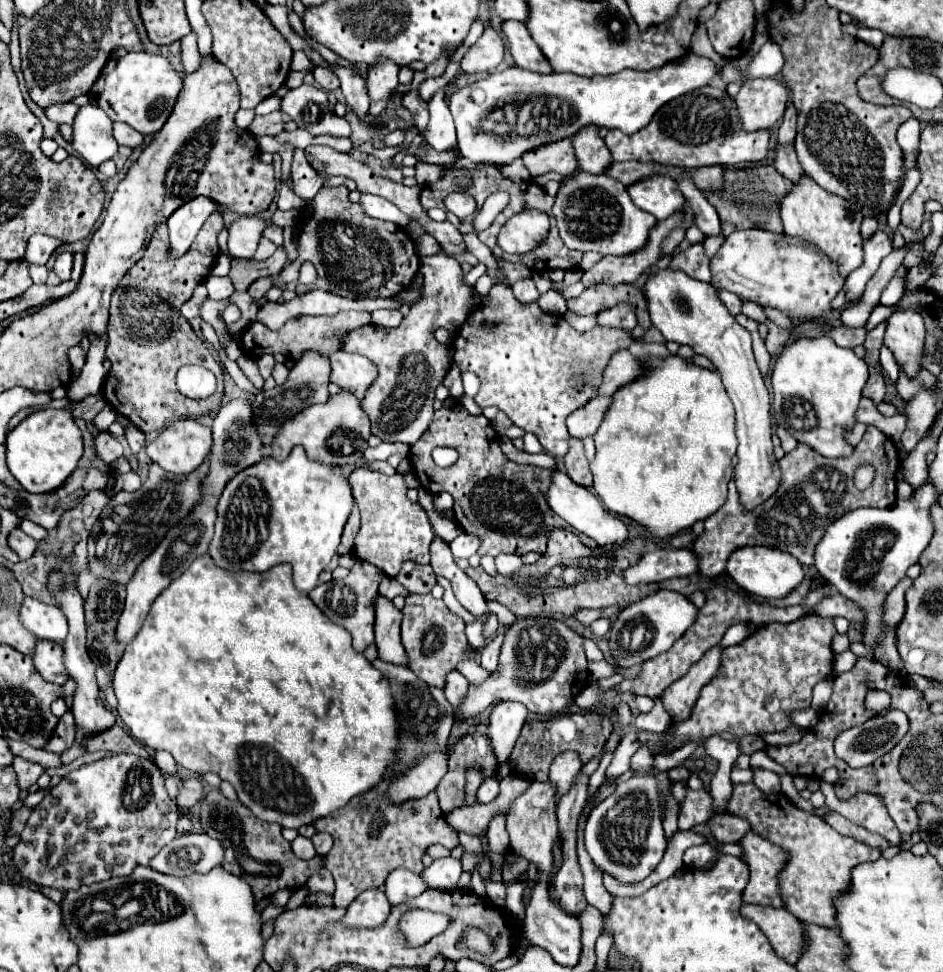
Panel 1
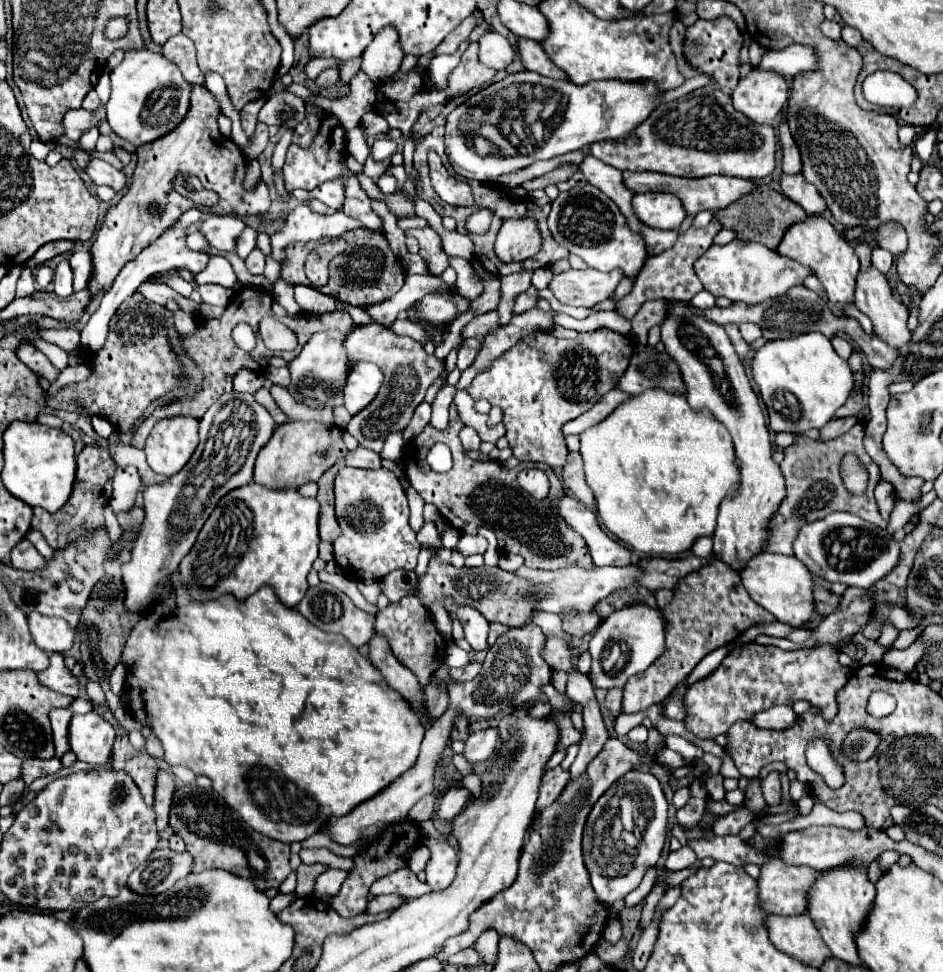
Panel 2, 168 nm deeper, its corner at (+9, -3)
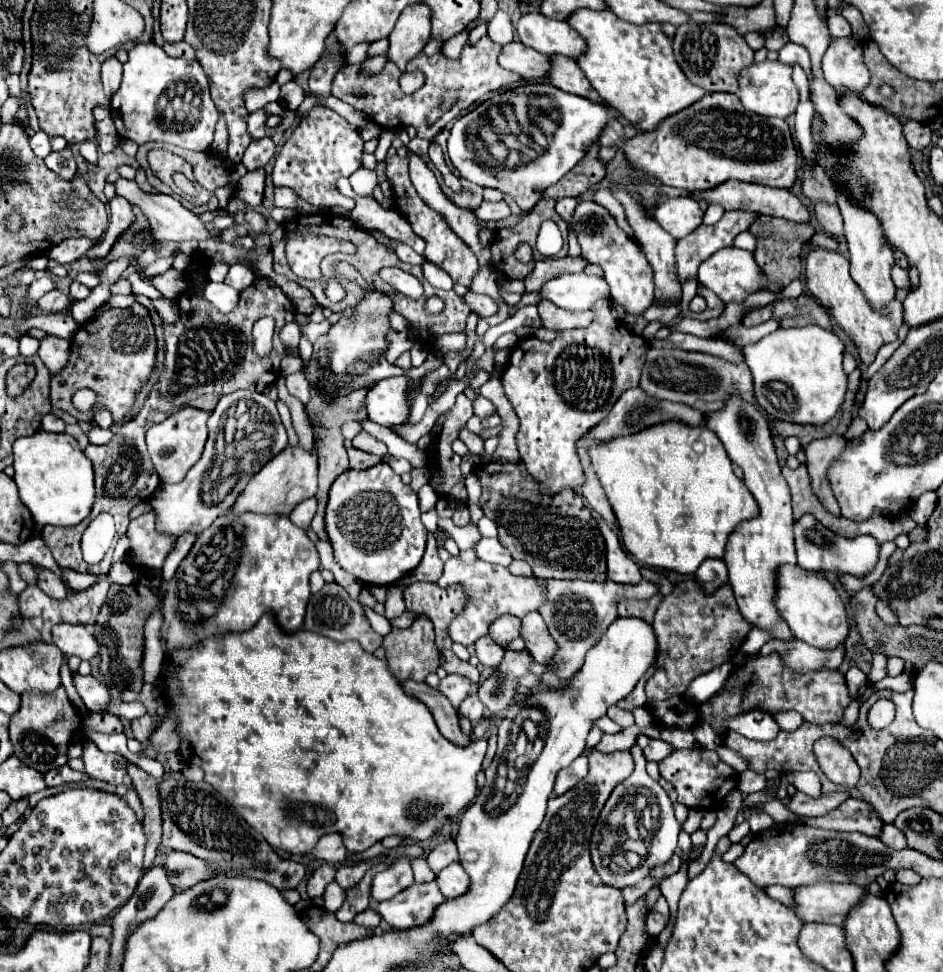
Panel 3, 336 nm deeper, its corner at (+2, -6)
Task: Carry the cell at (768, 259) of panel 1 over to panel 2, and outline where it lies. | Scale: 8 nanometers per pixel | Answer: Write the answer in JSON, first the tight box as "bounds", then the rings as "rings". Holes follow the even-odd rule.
{"bounds":[694,240,812,304],"rings":[[[734,240],[726,246],[710,246],[694,264],[694,270],[708,290],[714,296],[724,296],[730,302],[744,302],[744,304],[760,304],[762,300],[776,298],[776,294],[786,294],[788,288],[802,284],[806,276],[812,272],[790,258],[780,256],[774,250],[766,250],[756,242],[742,242]]]}

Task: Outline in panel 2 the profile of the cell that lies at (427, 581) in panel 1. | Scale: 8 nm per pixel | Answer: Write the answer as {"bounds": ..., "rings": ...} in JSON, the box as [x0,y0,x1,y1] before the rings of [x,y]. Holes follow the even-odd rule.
{"bounds":[380,570,418,602],"rings":[[[394,570],[392,574],[380,580],[380,588],[390,602],[398,602],[400,598],[414,594],[416,582],[418,582],[418,576],[414,570]]]}

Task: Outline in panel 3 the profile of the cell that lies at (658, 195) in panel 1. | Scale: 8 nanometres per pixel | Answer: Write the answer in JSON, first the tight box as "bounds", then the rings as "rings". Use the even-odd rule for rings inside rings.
{"bounds":[655,197,703,239],"rings":[[[691,197],[665,199],[655,207],[655,221],[675,239],[683,239],[703,221],[703,211],[699,203]]]}

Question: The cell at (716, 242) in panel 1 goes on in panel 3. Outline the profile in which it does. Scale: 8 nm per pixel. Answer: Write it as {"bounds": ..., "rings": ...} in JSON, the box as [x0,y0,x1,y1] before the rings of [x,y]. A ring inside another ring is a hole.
{"bounds":[733,231,755,251],"rings":[[[743,231],[743,233],[739,233],[739,235],[735,237],[733,245],[735,245],[735,247],[741,247],[741,249],[753,251],[753,249],[755,249],[755,237],[753,237],[749,231]]]}

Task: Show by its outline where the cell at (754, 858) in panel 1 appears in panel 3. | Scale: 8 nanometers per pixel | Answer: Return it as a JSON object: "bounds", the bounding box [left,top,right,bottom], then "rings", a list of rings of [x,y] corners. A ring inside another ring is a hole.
{"bounds":[793,883,865,925],"rings":[[[815,883],[793,889],[793,911],[801,921],[821,921],[843,925],[847,911],[865,893],[865,887],[853,883]]]}

